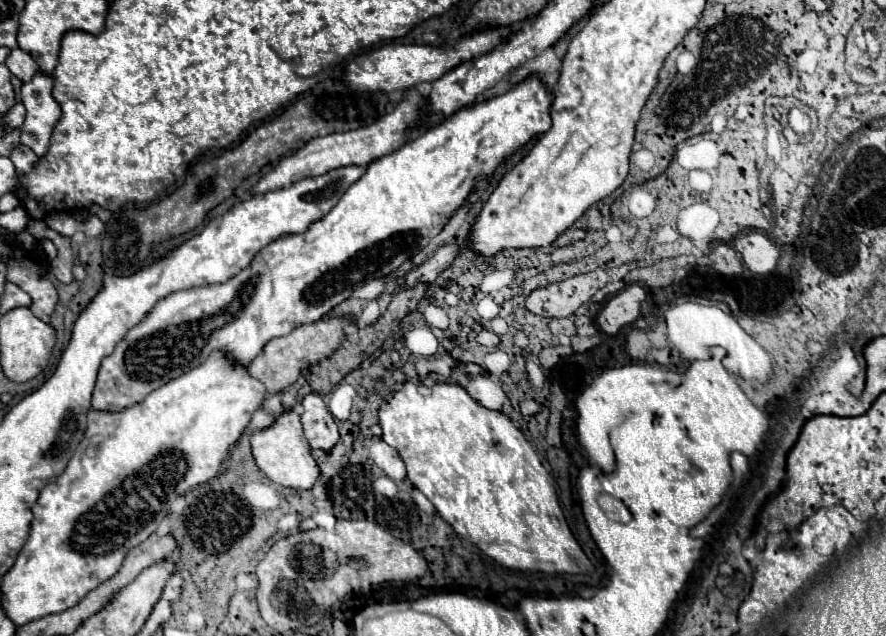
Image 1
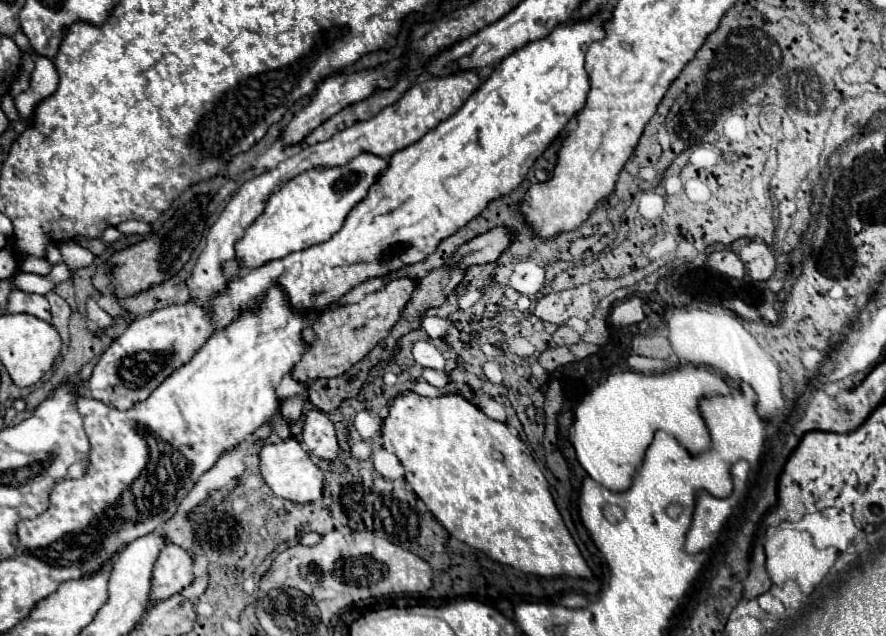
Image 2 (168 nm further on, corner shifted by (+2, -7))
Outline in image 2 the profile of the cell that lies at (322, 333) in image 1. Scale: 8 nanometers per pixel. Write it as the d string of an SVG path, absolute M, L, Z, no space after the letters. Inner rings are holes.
M409 278L391 280L387 288L367 294L361 302L349 304L349 306L337 306L327 312L323 312L309 328L303 328L301 340L305 342L305 352L299 358L299 362L291 370L291 378L299 382L315 380L315 378L331 378L347 372L351 364L357 364L399 320L399 314L403 306L407 304L411 292L415 288L415 282Z

